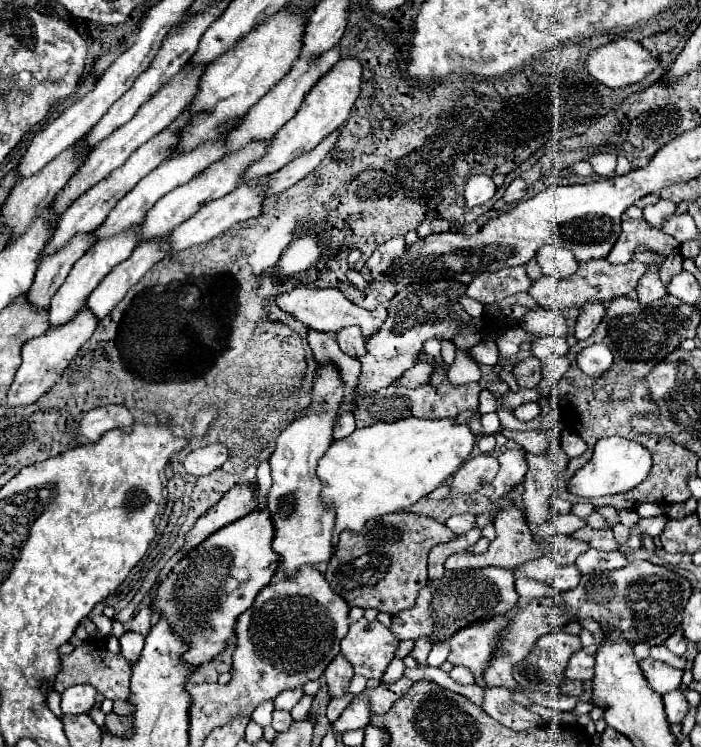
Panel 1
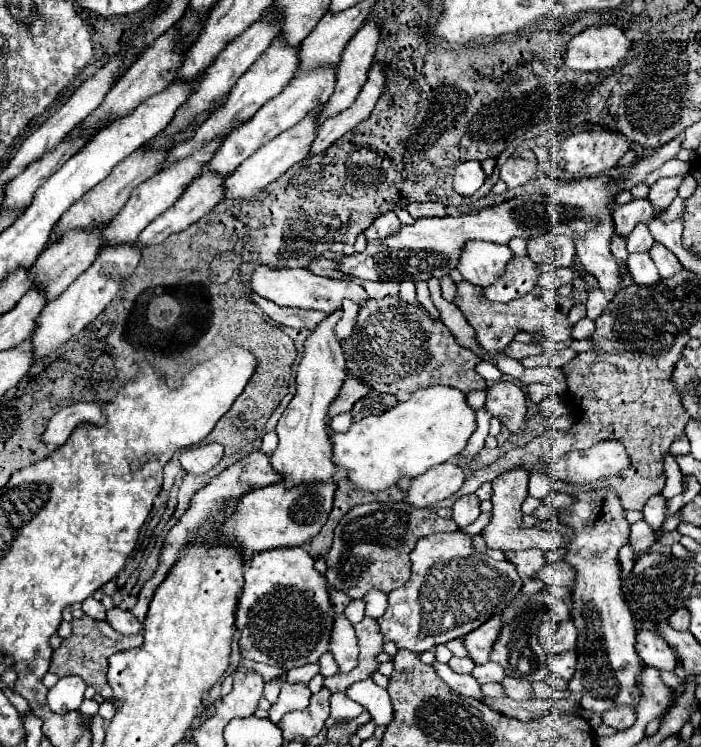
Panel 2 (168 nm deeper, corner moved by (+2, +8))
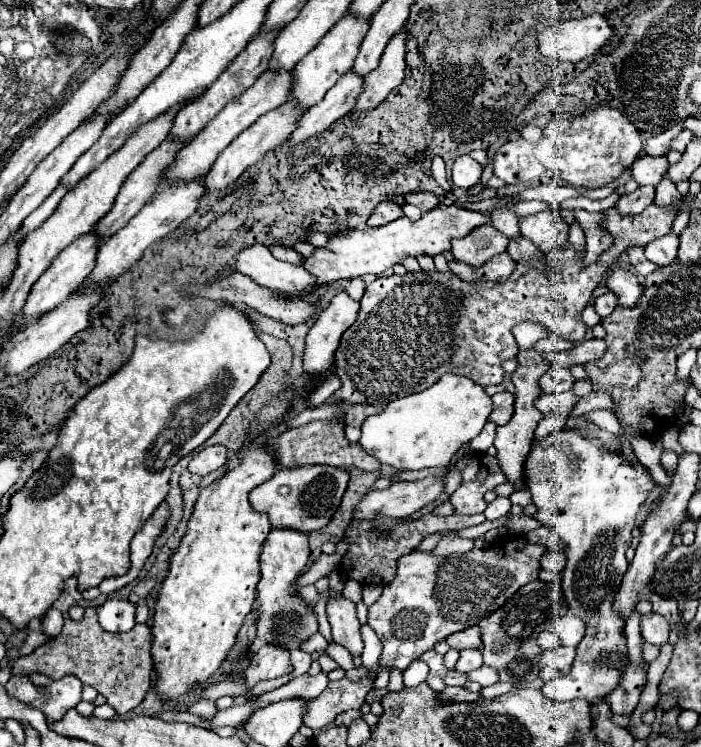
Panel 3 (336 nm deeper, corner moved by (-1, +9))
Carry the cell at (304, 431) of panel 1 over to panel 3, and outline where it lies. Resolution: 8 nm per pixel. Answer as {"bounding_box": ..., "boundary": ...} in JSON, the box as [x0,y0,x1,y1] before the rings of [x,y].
{"bounding_box":[304,291,360,407],"boundary":[[[340,291],[332,297],[330,305],[320,313],[318,321],[312,325],[308,337],[306,337],[306,351],[304,351],[304,371],[310,375],[318,375],[320,383],[308,393],[306,397],[306,405],[312,407],[320,407],[322,403],[326,403],[330,399],[330,395],[340,387],[340,379],[336,377],[336,373],[332,373],[334,367],[334,351],[340,345],[340,337],[342,333],[356,321],[360,311],[360,303],[354,301],[346,291]]]}

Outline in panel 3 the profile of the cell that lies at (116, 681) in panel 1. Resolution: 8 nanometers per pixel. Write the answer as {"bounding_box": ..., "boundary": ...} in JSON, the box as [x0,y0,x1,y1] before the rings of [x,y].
{"bounding_box":[12,607,154,715],"boundary":[[[86,607],[82,621],[74,623],[66,619],[62,633],[34,653],[20,657],[14,667],[12,675],[30,675],[40,673],[50,679],[60,679],[66,673],[76,675],[84,685],[94,687],[100,695],[106,697],[106,703],[114,707],[116,713],[124,715],[132,711],[136,705],[142,703],[146,691],[150,689],[150,669],[154,667],[150,661],[150,645],[152,635],[148,625],[136,625],[126,633],[106,633],[98,625],[96,609]]]}

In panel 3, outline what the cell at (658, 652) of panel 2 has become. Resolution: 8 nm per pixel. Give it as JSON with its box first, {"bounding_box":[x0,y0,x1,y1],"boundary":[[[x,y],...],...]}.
{"bounding_box":[640,611,670,647],"boundary":[[[650,611],[650,613],[644,613],[644,615],[642,615],[640,629],[642,629],[642,637],[644,637],[644,641],[648,641],[648,643],[660,647],[662,643],[668,641],[670,623],[668,623],[662,615]]]}

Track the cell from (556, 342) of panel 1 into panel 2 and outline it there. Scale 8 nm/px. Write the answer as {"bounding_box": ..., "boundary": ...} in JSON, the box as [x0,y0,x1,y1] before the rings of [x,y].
{"bounding_box":[573,318,593,340],"boundary":[[[583,318],[573,326],[573,338],[575,340],[585,340],[585,338],[589,338],[591,332],[593,332],[593,322],[589,318]]]}

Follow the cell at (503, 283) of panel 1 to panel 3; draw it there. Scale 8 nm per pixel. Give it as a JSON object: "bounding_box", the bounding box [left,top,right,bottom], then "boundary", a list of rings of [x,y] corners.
{"bounding_box":[450,225,508,267],"boundary":[[[482,225],[470,231],[470,235],[454,239],[450,251],[454,259],[466,261],[472,267],[480,267],[490,257],[504,253],[506,245],[508,245],[508,237],[504,233],[500,233],[492,225]]]}

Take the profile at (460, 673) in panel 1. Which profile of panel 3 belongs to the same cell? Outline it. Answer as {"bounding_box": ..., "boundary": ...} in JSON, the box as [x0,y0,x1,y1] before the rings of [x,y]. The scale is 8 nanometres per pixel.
{"bounding_box":[456,649,482,673],"boundary":[[[462,649],[460,651],[460,659],[456,663],[456,671],[460,673],[468,673],[482,667],[482,653],[478,649]]]}

